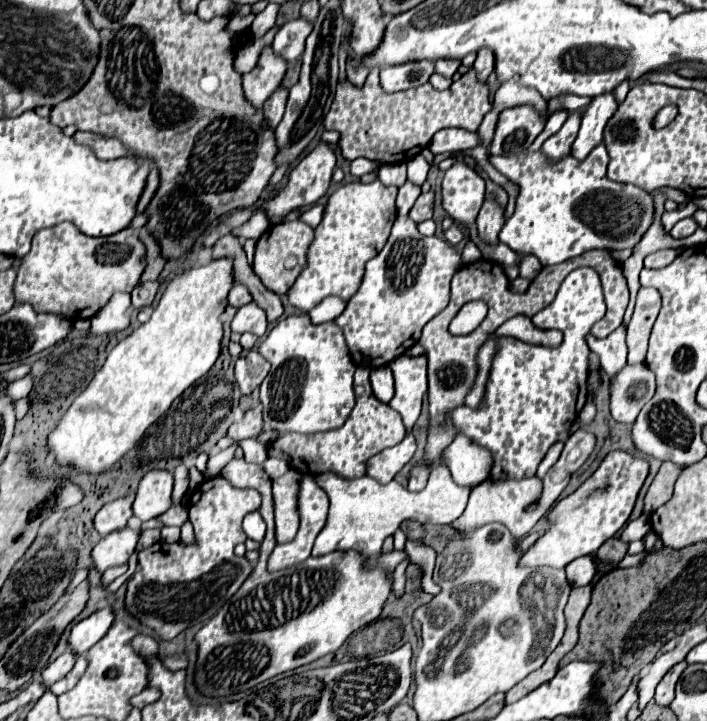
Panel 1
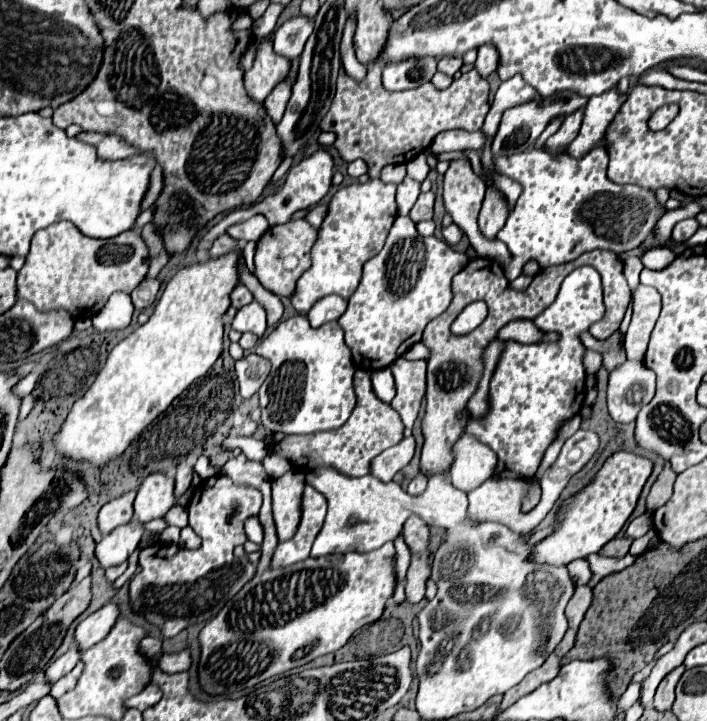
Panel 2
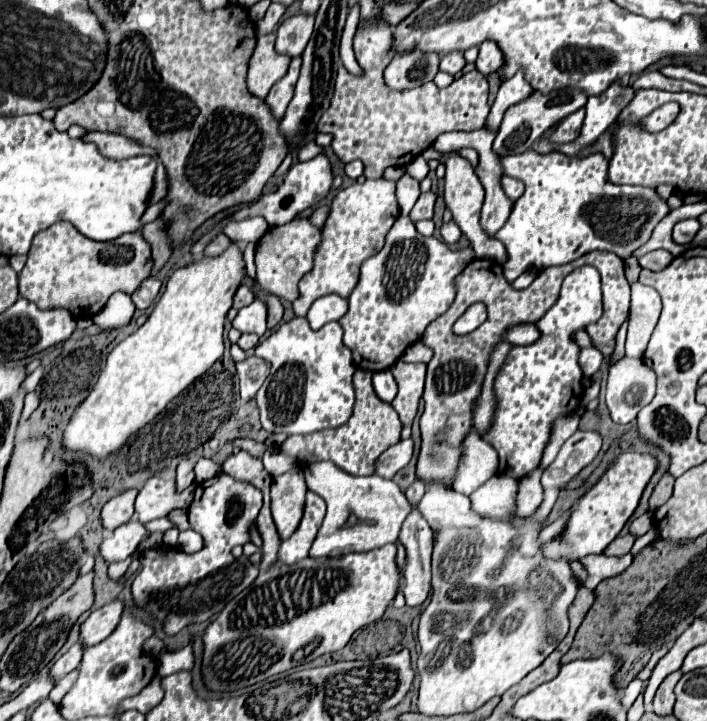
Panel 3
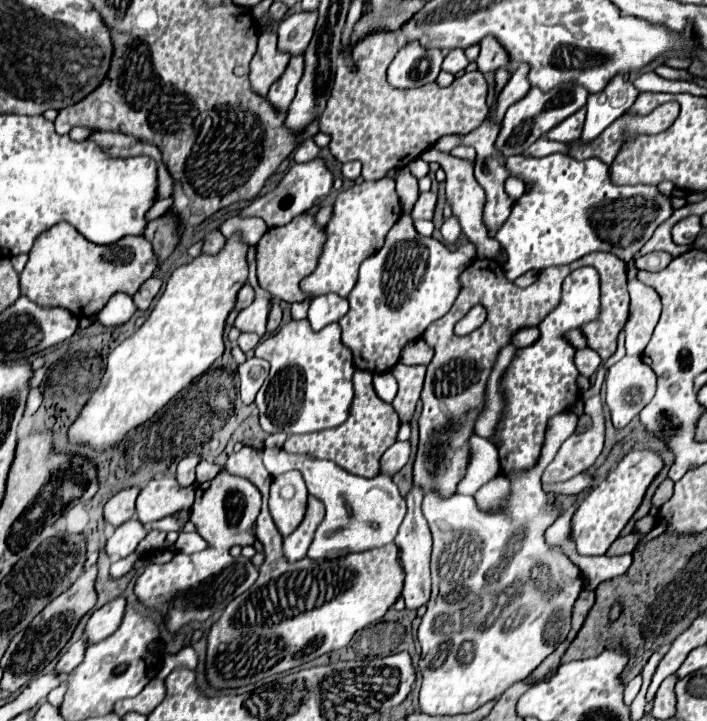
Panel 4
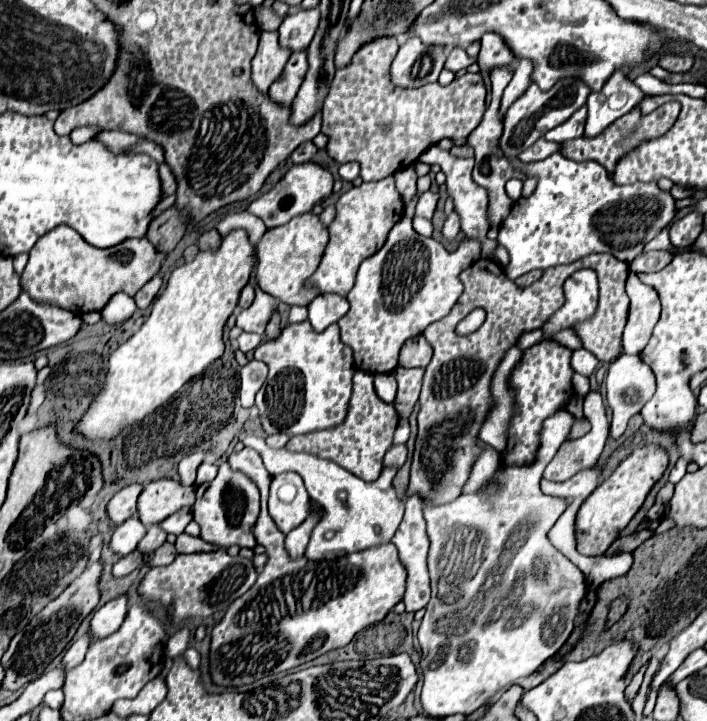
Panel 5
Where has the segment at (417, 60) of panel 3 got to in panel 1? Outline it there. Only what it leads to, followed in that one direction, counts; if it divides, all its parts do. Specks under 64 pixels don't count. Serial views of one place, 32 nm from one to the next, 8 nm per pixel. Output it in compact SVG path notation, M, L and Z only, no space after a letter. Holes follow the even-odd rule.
M432 60L400 64L396 68L382 68L380 86L384 88L384 92L400 92L400 90L416 88L416 86L428 82L432 72L434 72Z

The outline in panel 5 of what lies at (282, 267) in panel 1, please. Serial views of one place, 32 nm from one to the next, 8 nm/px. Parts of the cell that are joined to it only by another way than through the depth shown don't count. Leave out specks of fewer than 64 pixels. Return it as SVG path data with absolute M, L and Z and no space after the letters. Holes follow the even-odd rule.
M300 214L284 226L266 230L262 240L256 244L258 286L264 292L268 292L270 296L274 296L290 306L292 304L300 304L300 306L310 304L318 296L318 292L310 290L310 288L302 288L302 286L304 286L306 278L312 276L312 272L318 268L326 242L328 242L328 230L326 230L326 226L320 224L318 216L314 216L314 214Z

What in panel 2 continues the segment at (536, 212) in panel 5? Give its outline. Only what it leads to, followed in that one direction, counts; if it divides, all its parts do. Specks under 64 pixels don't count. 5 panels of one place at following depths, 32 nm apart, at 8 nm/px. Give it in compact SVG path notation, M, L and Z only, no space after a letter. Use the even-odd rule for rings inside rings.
M602 144L582 160L568 154L548 156L544 150L528 150L512 156L496 156L494 166L500 174L522 184L522 194L504 228L498 232L498 240L512 252L512 264L504 268L510 282L520 276L524 262L532 258L546 268L564 264L596 248L610 252L634 250L664 214L652 190L608 180L608 152Z

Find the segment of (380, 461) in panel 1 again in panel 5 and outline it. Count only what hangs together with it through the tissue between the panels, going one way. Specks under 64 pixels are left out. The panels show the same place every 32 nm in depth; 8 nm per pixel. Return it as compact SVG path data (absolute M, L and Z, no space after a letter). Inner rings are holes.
M396 444L384 454L384 466L396 466L400 468L408 458L408 448L406 444Z

